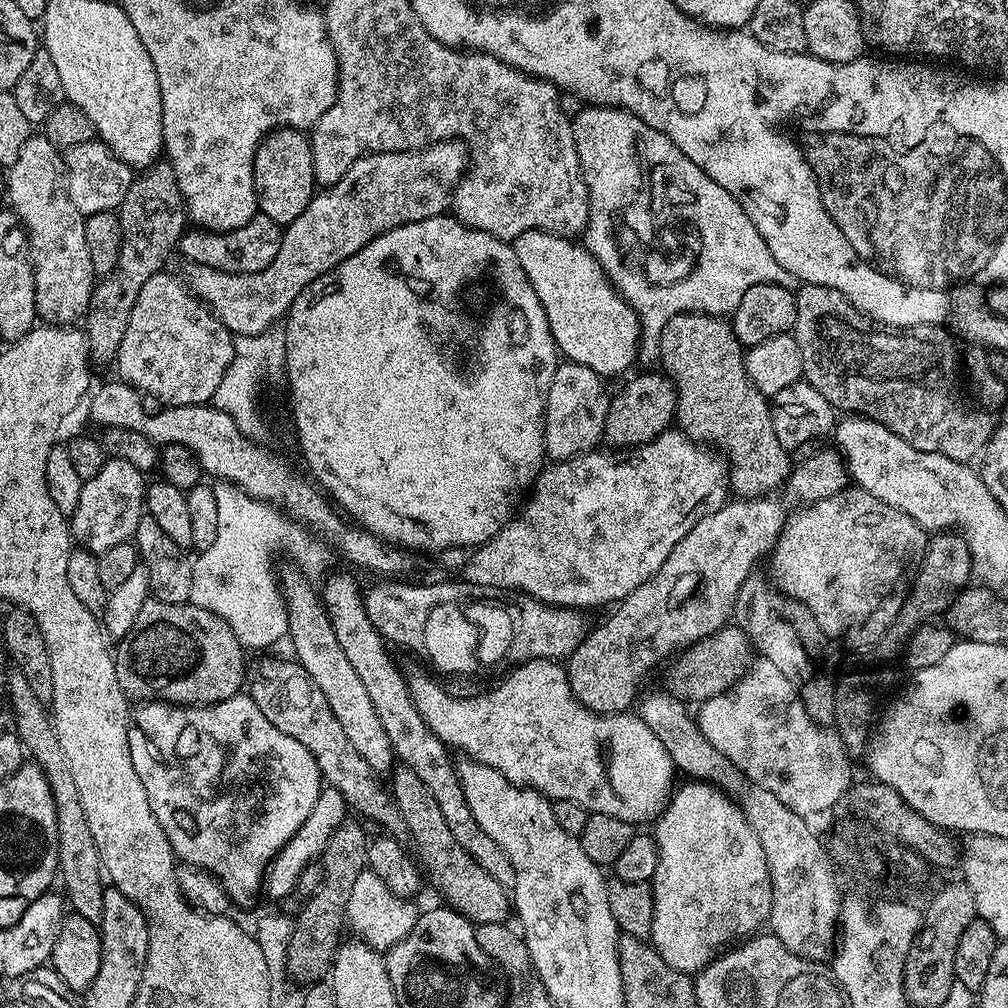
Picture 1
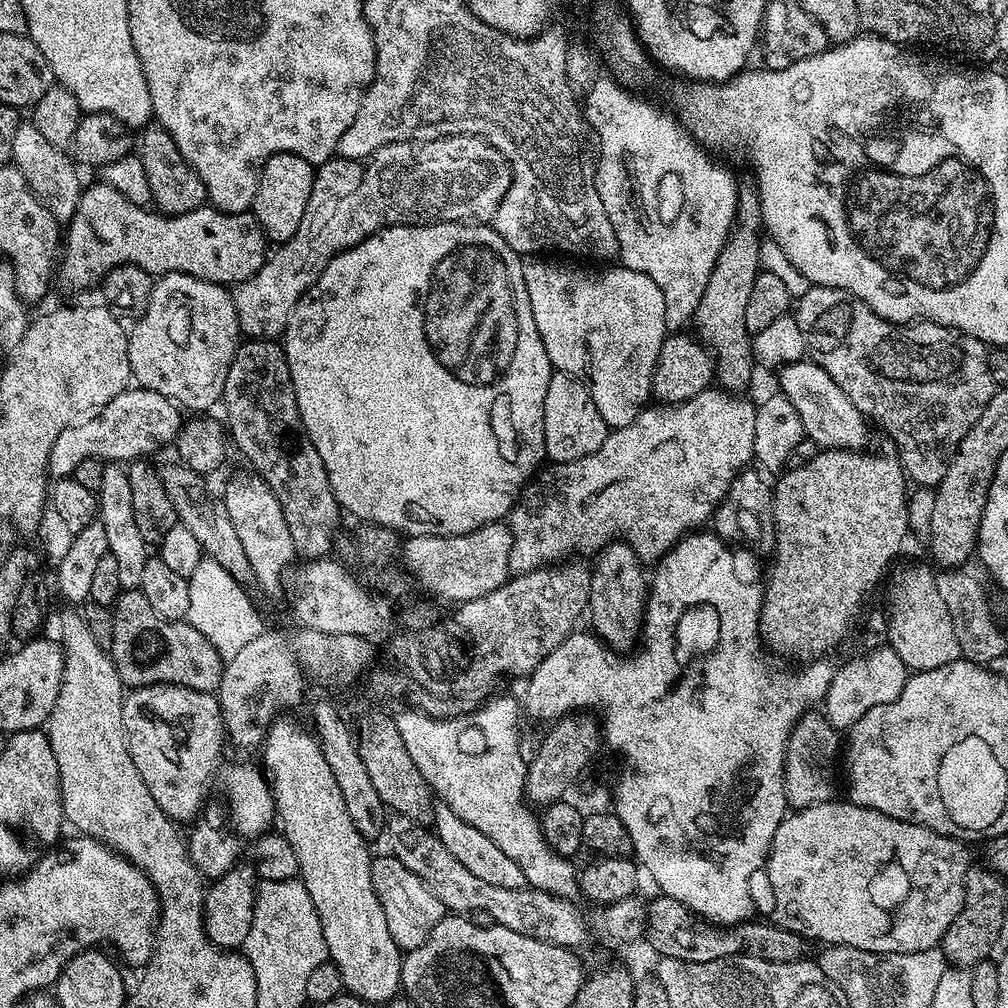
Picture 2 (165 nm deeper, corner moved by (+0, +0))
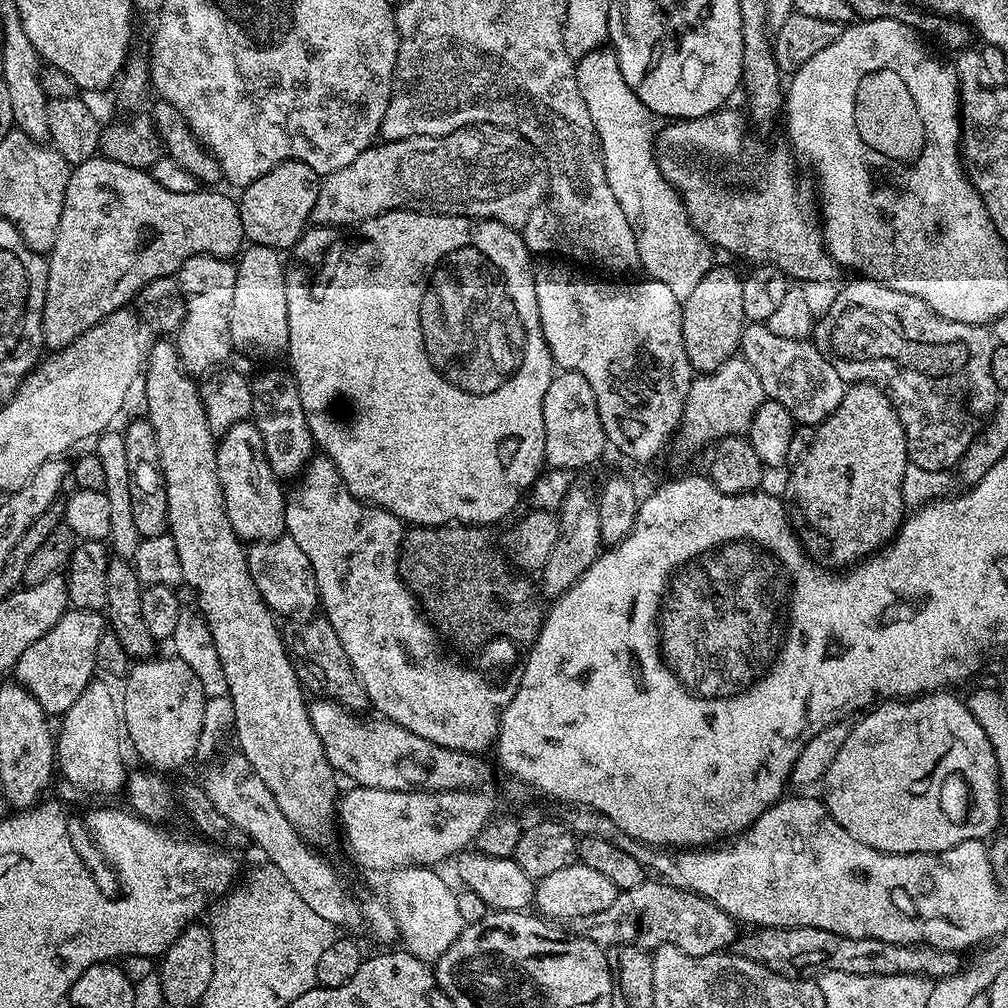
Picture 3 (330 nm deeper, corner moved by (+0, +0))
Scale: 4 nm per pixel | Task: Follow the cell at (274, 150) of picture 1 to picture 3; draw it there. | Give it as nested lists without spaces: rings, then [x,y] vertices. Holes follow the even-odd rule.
[[[287,160],[246,185],[238,196],[245,241],[249,245],[291,250],[309,227],[321,179],[306,162]]]

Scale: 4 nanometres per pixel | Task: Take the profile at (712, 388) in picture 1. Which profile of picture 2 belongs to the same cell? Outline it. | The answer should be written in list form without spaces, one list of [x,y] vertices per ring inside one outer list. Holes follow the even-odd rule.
[[[735,231],[721,248],[706,290],[696,307],[694,324],[700,327],[699,339],[714,353],[714,372],[728,390],[740,390],[752,380],[754,344],[744,325],[746,302],[762,265],[759,261],[760,242],[750,232]]]

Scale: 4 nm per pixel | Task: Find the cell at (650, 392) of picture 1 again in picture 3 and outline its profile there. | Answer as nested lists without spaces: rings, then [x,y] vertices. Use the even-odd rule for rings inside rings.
[[[713,266],[698,287],[680,305],[682,342],[693,373],[718,370],[741,351],[740,339],[746,327],[742,310],[742,276],[732,268]]]

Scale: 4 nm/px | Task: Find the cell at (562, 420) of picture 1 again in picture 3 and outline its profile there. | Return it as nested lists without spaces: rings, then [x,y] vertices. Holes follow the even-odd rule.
[[[560,370],[553,375],[542,402],[542,422],[546,430],[544,458],[549,469],[577,470],[599,462],[606,449],[606,437],[594,390],[590,390],[590,382],[582,374]]]

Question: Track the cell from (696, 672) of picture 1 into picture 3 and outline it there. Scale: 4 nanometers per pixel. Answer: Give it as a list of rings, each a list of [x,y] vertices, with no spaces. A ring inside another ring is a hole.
[[[852,384],[845,387],[842,402],[838,402],[838,406],[824,419],[823,424],[815,425],[815,430],[814,442],[810,442],[806,454],[802,454],[799,462],[791,465],[790,468],[792,473],[788,476],[788,496],[786,495],[787,503],[790,505],[790,523],[797,538],[800,539],[801,548],[816,561],[819,567],[825,570],[847,570],[859,564],[861,560],[876,555],[884,545],[895,540],[896,532],[904,522],[906,509],[902,498],[902,474],[906,474],[906,466],[910,463],[908,439],[904,433],[904,426],[896,413],[896,407],[892,405],[892,399],[877,384]]]

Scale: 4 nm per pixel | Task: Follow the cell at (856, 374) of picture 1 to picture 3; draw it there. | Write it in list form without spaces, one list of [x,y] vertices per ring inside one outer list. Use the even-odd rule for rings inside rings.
[[[885,284],[870,288],[872,304],[874,292],[876,308],[892,312],[896,320],[892,326],[894,362],[886,360],[890,366],[882,366],[882,382],[877,385],[892,399],[904,426],[909,461],[922,466],[922,470],[948,472],[955,469],[970,442],[981,431],[982,421],[994,411],[994,385],[990,374],[993,333],[983,324],[942,318],[922,302],[922,298],[902,294]]]

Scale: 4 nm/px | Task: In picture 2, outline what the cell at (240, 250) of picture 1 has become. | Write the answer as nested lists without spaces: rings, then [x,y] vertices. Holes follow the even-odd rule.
[[[95,182],[83,189],[76,203],[76,212],[67,221],[66,231],[62,236],[62,255],[58,260],[58,280],[70,291],[88,288],[91,284],[99,285],[104,275],[117,264],[133,264],[146,270],[154,278],[171,272],[181,272],[211,284],[235,286],[246,282],[263,266],[266,259],[264,244],[266,237],[260,229],[260,223],[247,212],[220,212],[211,206],[190,210],[189,213],[168,216],[159,210],[143,204],[135,204],[126,199],[114,186]]]

